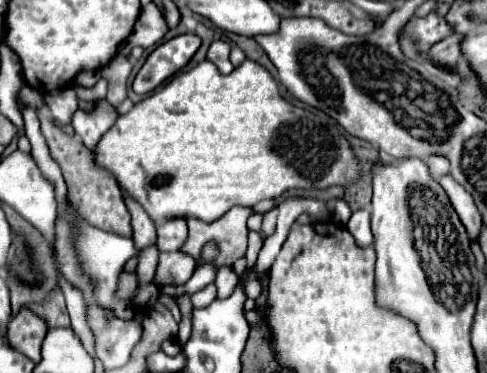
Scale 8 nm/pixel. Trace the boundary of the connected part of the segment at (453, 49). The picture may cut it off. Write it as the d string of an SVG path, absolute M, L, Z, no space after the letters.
M453 33L453 35L445 37L443 41L435 43L435 45L431 47L429 55L433 57L435 63L453 69L455 63L457 63L457 59L461 57L461 39L463 39L463 35L455 35L455 33Z

